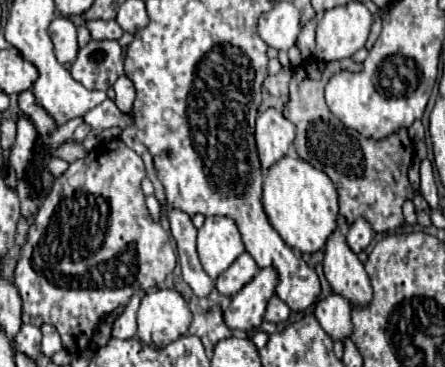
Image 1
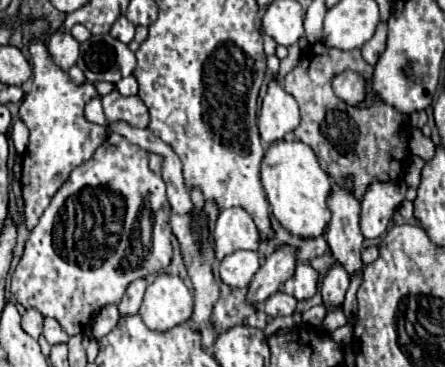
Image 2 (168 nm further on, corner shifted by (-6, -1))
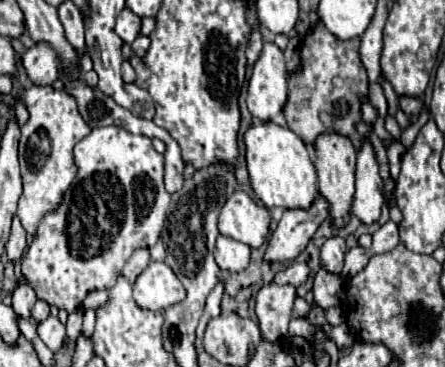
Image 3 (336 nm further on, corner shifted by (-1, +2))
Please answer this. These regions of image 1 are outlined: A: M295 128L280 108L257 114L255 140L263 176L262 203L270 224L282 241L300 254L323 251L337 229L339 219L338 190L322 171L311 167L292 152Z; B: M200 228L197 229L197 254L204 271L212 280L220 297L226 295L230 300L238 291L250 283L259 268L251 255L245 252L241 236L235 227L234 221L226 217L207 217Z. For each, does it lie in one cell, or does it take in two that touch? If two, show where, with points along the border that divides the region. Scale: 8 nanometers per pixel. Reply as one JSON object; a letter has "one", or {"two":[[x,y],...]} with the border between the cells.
{"A":{"two":[[292,152],[282,156],[264,173]]},"B":{"two":[[244,252],[229,266],[217,280]]}}

